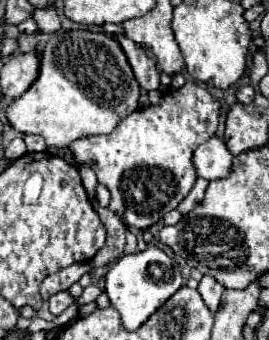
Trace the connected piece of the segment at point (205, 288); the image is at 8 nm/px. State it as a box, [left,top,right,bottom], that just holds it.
[199,276,223,314]

